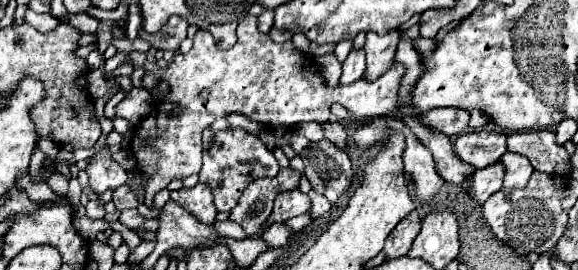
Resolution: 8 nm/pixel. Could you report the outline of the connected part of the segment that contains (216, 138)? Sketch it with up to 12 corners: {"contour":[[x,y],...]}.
{"contour":[[244,130],[202,132],[214,206],[230,212],[258,178],[280,170],[262,140]]}

